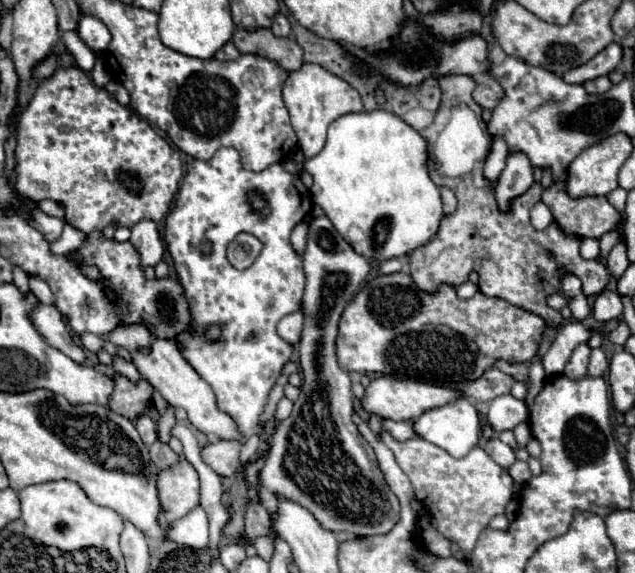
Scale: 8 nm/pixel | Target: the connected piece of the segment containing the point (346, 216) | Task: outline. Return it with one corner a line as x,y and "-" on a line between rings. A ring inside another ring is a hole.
387,110
345,114
329,124
327,142
317,156
303,158
297,162
299,172
309,172
313,176
311,196
317,202
327,218
333,222
335,230
349,240
357,254
369,260
389,260
397,256
411,254
417,246
425,246
425,242
433,240
433,234
439,230
439,222
443,218
439,188
429,178
427,150
423,136
405,124
399,116
-
351,226
359,228
361,240
351,242
349,232

